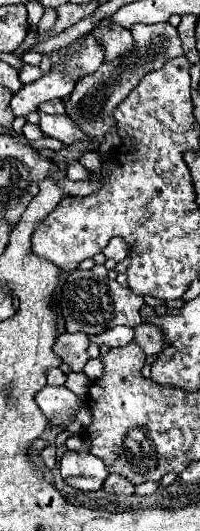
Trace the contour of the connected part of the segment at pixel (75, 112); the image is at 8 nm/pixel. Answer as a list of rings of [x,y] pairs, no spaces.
[[[135,23],[135,27],[131,27],[129,31],[135,41],[133,49],[127,51],[125,55],[121,55],[119,59],[103,61],[95,73],[81,77],[77,81],[75,91],[71,93],[69,101],[65,103],[67,117],[71,121],[75,121],[75,125],[91,139],[91,143],[95,143],[95,147],[99,147],[103,143],[107,131],[117,123],[113,117],[113,109],[135,89],[135,85],[139,85],[139,81],[149,71],[161,69],[169,59],[183,55],[177,29],[169,23],[155,23],[155,25]]]

